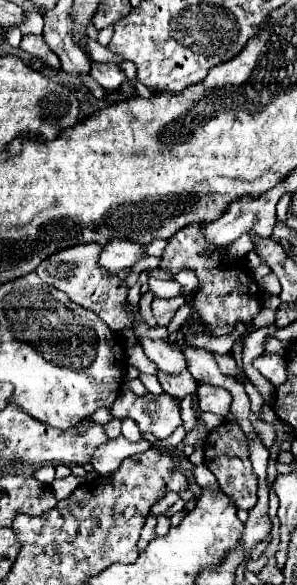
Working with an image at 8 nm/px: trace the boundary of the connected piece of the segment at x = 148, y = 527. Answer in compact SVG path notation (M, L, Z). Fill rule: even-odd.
M150 513L148 519L146 519L146 525L144 525L144 531L140 535L140 541L138 541L138 547L144 549L152 539L156 537L156 517Z

